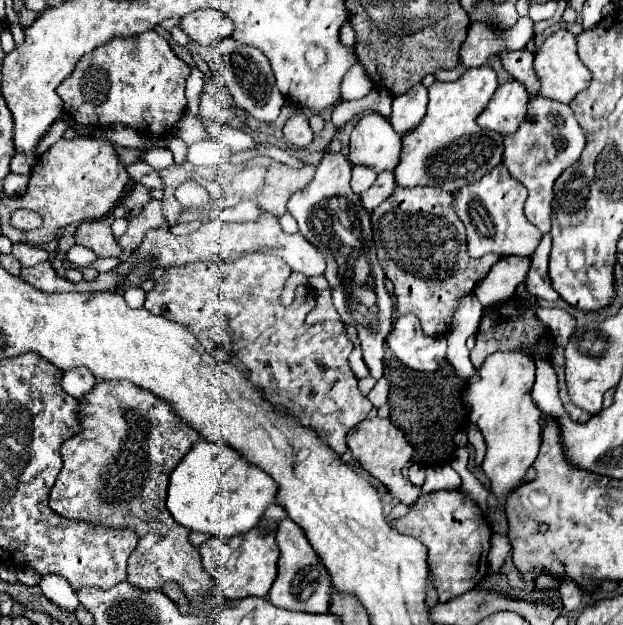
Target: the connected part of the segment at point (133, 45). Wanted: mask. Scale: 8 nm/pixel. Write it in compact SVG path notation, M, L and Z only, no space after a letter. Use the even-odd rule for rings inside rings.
M149 30L127 40L113 38L83 56L65 84L57 88L57 94L65 100L65 110L77 124L125 124L143 134L161 136L185 112L185 80L189 74L191 68L175 56L167 40Z

